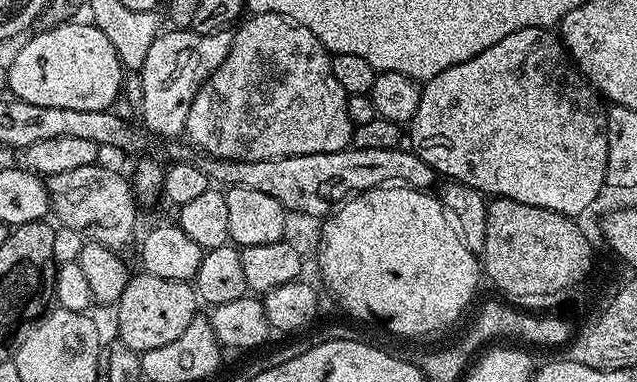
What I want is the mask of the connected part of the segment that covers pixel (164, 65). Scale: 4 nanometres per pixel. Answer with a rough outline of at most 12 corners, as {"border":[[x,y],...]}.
{"border":[[229,28],[158,33],[139,72],[144,129],[184,133],[197,89],[233,43]]}

